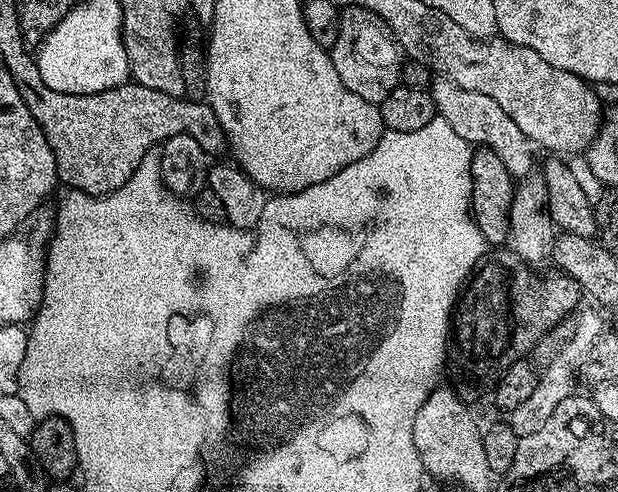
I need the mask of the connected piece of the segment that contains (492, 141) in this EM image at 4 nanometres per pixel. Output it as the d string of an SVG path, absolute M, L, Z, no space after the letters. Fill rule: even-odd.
M438 75L432 81L431 91L437 116L445 120L447 126L451 126L455 134L459 134L459 138L463 138L471 146L488 148L499 154L503 166L507 166L507 170L515 178L524 178L534 171L533 141L527 138L527 134L523 134L523 130L519 130L519 126L515 126L514 120L507 118L507 113L492 98L487 98L487 94L479 94L479 90L463 90L463 86L451 82L443 75Z

